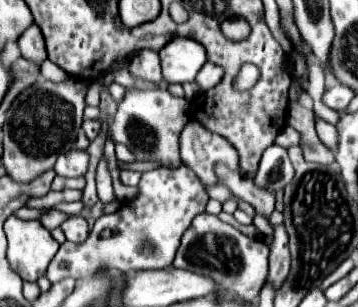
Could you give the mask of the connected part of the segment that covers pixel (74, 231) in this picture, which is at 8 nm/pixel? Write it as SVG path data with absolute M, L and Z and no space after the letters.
M71 216L71 218L67 218L67 220L61 224L61 230L65 232L67 240L69 240L69 242L75 242L75 244L85 242L85 238L87 238L87 234L89 234L87 220L85 220L83 216Z

